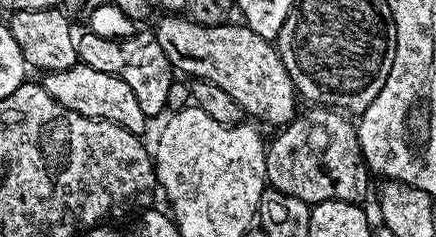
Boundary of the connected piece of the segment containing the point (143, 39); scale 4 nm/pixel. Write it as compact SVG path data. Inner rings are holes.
M152 33L137 34L134 38L123 39L122 42L104 38L101 34L80 35L77 38L77 57L80 65L114 74L119 76L119 80L123 80L123 84L128 84L131 92L135 92L135 100L139 100L139 108L143 108L146 119L153 120L156 114L166 113L167 94L175 79L175 71L167 60L167 52L159 48L157 39Z

